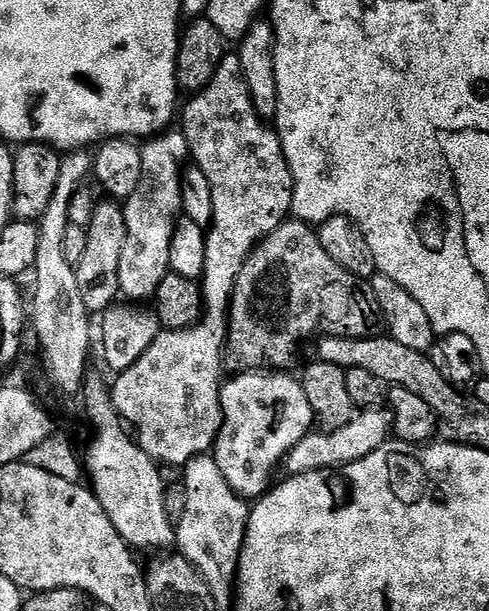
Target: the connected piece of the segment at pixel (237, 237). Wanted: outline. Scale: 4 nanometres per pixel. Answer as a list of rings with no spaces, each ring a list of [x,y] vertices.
[[[225,55],[219,66],[217,66],[212,81],[208,83],[201,92],[195,93],[189,100],[192,101],[190,101],[185,108],[183,105],[182,108],[182,116],[184,112],[184,125],[182,125],[182,131],[188,140],[188,151],[190,153],[191,163],[194,162],[200,167],[200,172],[204,175],[203,183],[212,191],[214,202],[212,222],[204,237],[205,268],[202,277],[202,304],[206,311],[203,313],[202,319],[199,322],[193,323],[187,328],[162,330],[157,334],[157,337],[154,338],[154,342],[150,343],[149,349],[146,350],[129,369],[119,373],[119,375],[115,377],[116,381],[113,382],[112,388],[110,387],[112,407],[116,409],[116,413],[120,415],[120,419],[124,421],[125,425],[131,426],[134,429],[134,439],[136,443],[140,445],[140,448],[146,450],[146,454],[150,454],[150,458],[155,460],[157,465],[165,466],[164,464],[169,464],[172,468],[177,467],[176,469],[188,464],[194,458],[209,455],[212,449],[216,447],[216,435],[218,434],[220,423],[222,422],[222,406],[220,405],[222,375],[220,376],[220,364],[222,368],[222,361],[226,356],[226,313],[228,310],[228,301],[232,294],[232,288],[236,285],[236,279],[242,270],[242,266],[248,260],[248,255],[250,255],[250,253],[255,250],[256,245],[259,244],[261,240],[265,240],[279,224],[289,219],[292,211],[292,175],[290,174],[290,166],[284,157],[284,151],[280,145],[280,137],[276,135],[275,127],[268,125],[267,128],[267,126],[264,125],[267,123],[257,114],[256,107],[252,104],[252,99],[248,94],[248,87],[244,81],[244,75],[240,69],[239,55]]]

